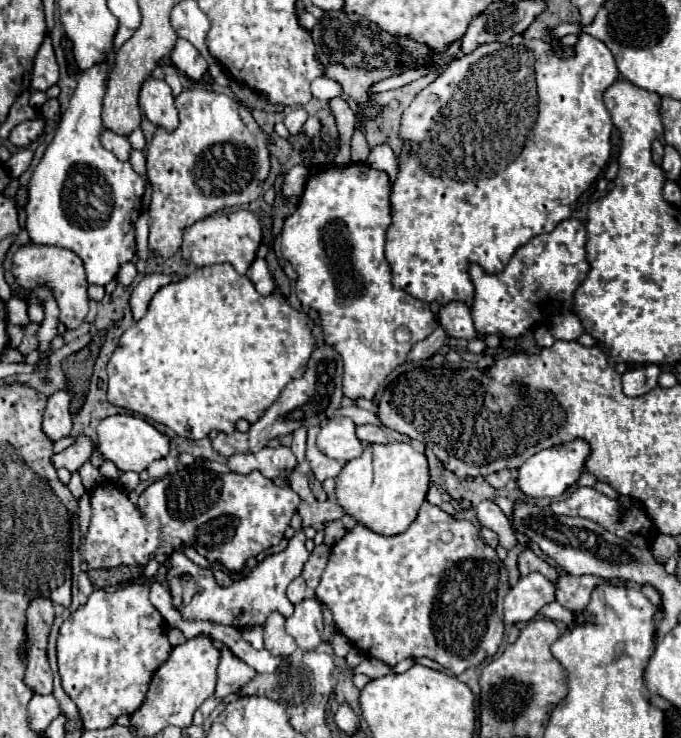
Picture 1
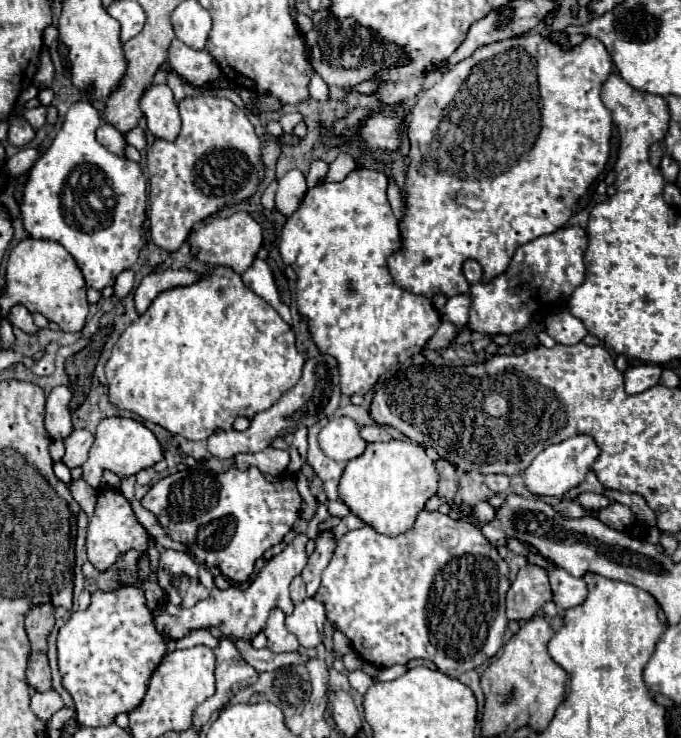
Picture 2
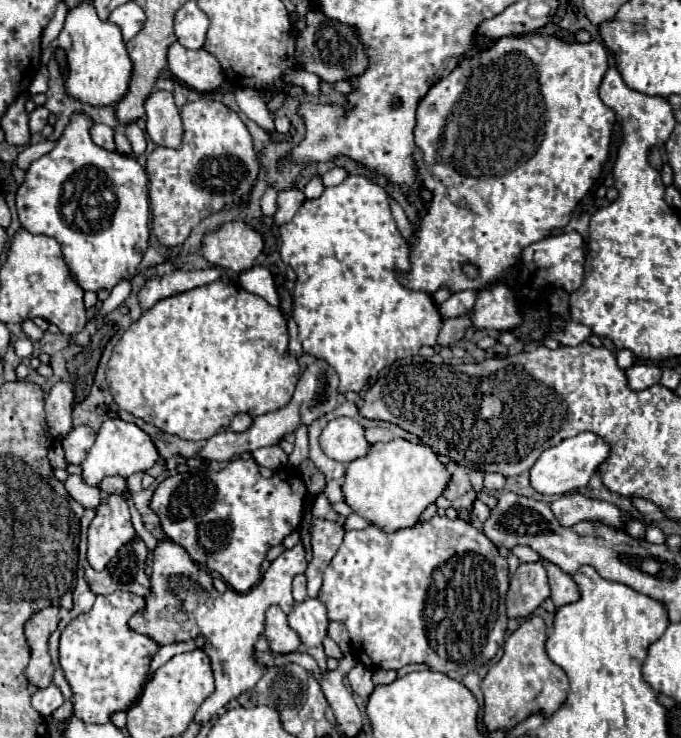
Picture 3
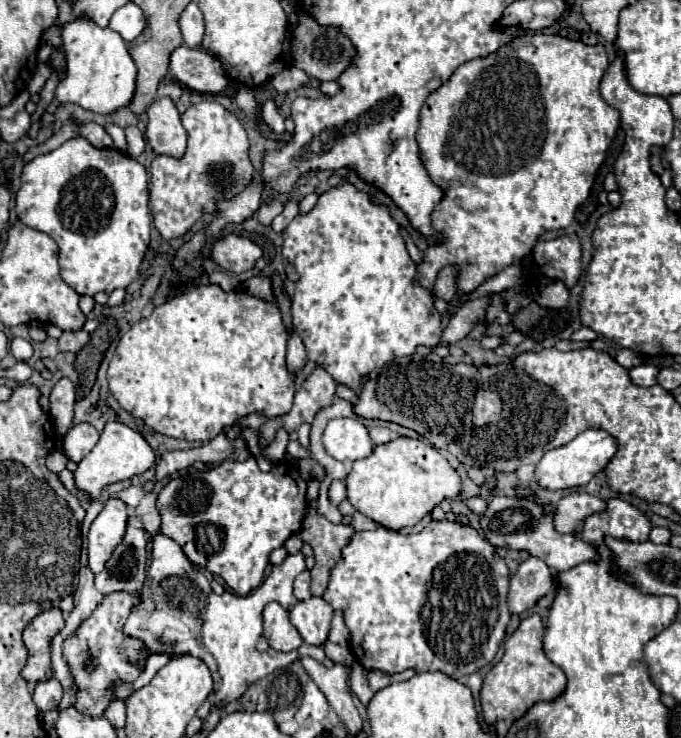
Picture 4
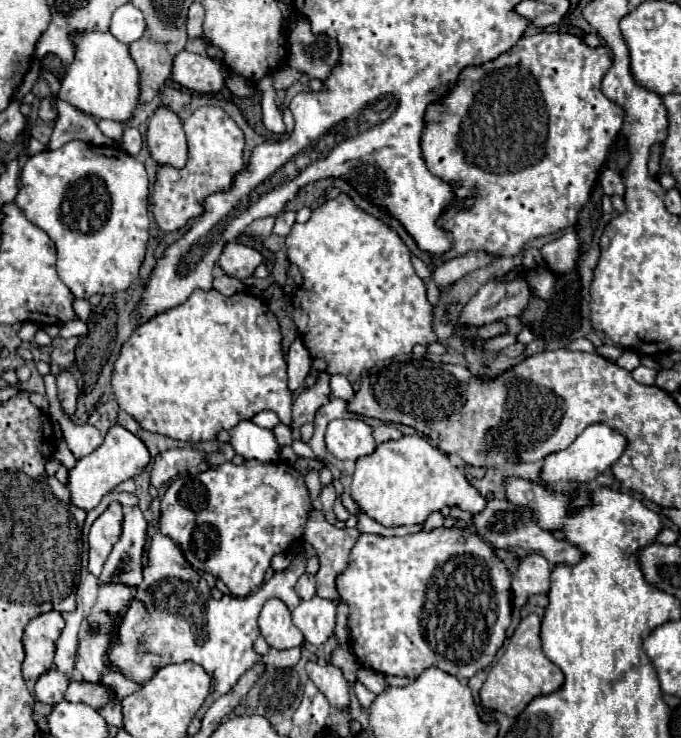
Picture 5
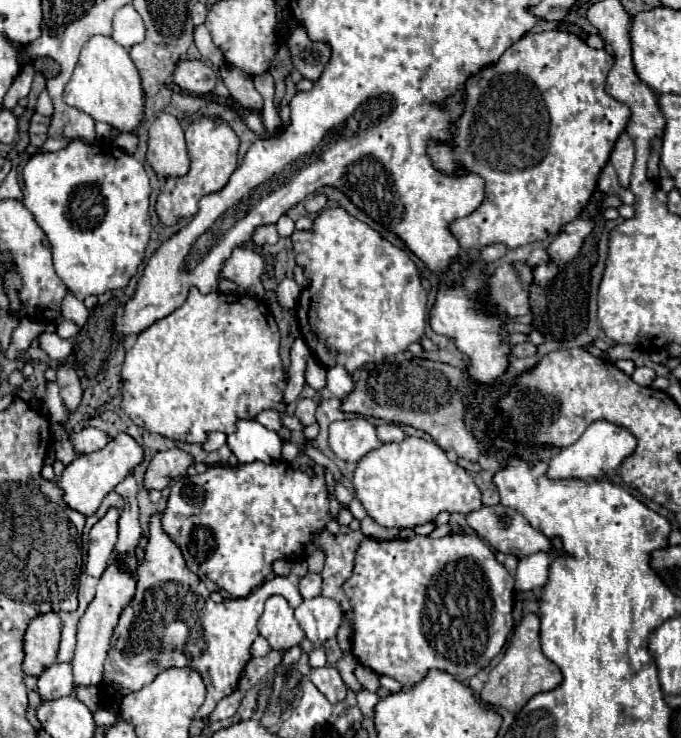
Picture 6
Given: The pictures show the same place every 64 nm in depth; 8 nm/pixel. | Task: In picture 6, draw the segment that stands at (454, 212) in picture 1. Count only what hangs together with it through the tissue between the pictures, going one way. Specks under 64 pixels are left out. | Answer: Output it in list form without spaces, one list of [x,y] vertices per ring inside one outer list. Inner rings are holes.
[[[554,30],[554,32],[540,32],[540,34],[526,34],[524,38],[520,38],[516,44],[512,44],[502,58],[494,64],[484,68],[478,76],[472,76],[472,80],[468,80],[466,84],[466,110],[464,116],[458,120],[456,130],[454,130],[454,140],[452,144],[430,144],[428,146],[428,154],[432,156],[432,162],[436,164],[436,168],[440,168],[442,172],[458,172],[458,168],[466,168],[470,172],[480,174],[486,180],[486,200],[480,204],[480,208],[476,212],[472,212],[466,218],[454,220],[452,222],[452,234],[458,238],[460,248],[462,250],[480,250],[484,246],[502,242],[508,248],[518,248],[530,242],[538,242],[538,240],[546,240],[548,236],[554,236],[556,232],[560,232],[560,228],[568,222],[572,222],[574,218],[580,216],[580,212],[586,208],[586,204],[590,202],[594,190],[597,188],[598,178],[604,164],[610,158],[610,152],[618,140],[618,136],[624,132],[632,112],[624,102],[618,102],[616,98],[612,98],[606,92],[606,78],[608,72],[614,64],[614,58],[610,52],[606,50],[594,50],[590,48],[586,42],[582,42],[578,36],[570,34],[570,32],[562,32],[562,30]]]

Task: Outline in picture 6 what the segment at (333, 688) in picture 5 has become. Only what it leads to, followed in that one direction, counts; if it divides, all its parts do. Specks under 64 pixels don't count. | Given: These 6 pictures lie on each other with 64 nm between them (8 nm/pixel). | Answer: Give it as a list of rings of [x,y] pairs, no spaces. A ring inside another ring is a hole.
[[[324,666],[324,668],[310,670],[310,680],[314,682],[316,688],[320,688],[320,692],[322,692],[332,704],[336,704],[336,702],[340,702],[340,700],[346,698],[348,688],[344,686],[344,682],[342,682],[342,678],[340,678],[340,674],[338,674],[336,668]]]

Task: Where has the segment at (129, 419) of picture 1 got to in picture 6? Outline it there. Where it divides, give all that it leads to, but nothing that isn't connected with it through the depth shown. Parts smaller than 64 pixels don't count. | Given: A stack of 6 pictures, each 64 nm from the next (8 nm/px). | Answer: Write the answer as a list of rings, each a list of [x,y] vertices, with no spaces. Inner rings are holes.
[[[118,434],[114,440],[110,440],[110,444],[104,450],[92,452],[92,454],[78,454],[76,460],[64,468],[62,476],[56,478],[56,484],[64,492],[64,496],[62,496],[64,502],[72,510],[76,510],[88,518],[88,516],[96,514],[104,496],[108,492],[112,492],[114,486],[118,482],[122,482],[136,464],[142,462],[142,458],[144,458],[142,448],[134,442],[134,438],[130,438],[128,434]]]

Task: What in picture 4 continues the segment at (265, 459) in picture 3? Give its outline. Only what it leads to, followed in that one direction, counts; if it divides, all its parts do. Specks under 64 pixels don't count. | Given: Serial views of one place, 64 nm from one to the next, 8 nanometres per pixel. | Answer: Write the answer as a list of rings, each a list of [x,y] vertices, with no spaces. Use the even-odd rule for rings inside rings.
[[[280,428],[276,432],[276,438],[270,442],[270,446],[264,450],[264,458],[268,458],[272,464],[278,464],[284,460],[284,454],[286,454],[286,446],[288,446],[288,432],[284,428]]]

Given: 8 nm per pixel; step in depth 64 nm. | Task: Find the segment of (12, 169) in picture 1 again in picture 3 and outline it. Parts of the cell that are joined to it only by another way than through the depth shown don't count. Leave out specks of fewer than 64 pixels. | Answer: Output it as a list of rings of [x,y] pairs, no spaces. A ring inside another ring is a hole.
[[[44,140],[44,142],[38,142],[38,144],[30,144],[30,146],[26,146],[20,154],[18,154],[18,158],[16,158],[16,164],[20,166],[20,168],[28,168],[28,164],[32,164],[34,160],[38,160],[40,156],[44,156],[44,154],[48,154],[52,148],[56,146],[56,140]]]

